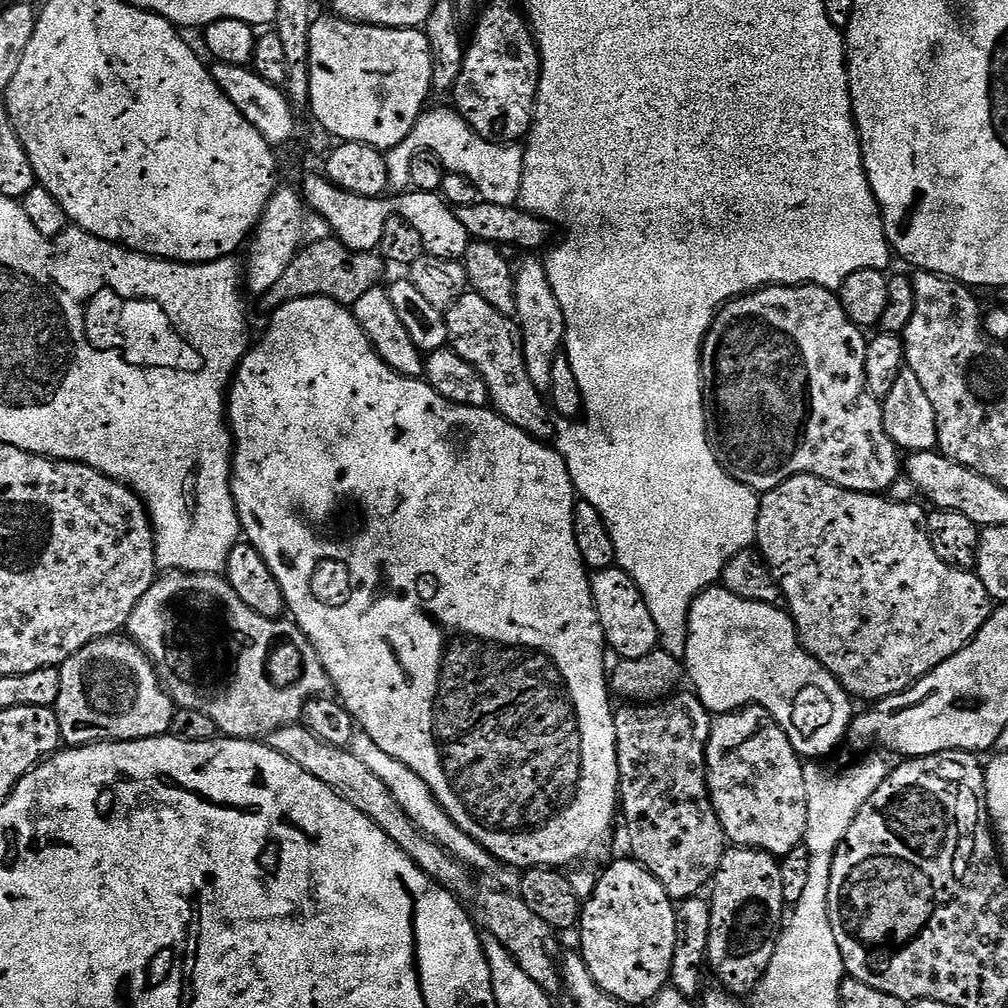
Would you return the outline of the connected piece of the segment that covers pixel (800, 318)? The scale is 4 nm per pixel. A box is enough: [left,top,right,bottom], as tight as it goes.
[700,284,902,494]

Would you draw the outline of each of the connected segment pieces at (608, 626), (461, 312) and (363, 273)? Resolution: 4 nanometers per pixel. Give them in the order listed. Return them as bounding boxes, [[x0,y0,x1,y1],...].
[[592,568,660,660],[446,290,554,441],[276,238,386,306]]

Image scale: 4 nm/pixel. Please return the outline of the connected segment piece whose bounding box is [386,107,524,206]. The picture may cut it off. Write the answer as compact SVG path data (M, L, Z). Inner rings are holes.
M429 107L410 130L410 134L398 146L387 149L388 187L392 190L404 190L410 185L410 162L414 154L433 152L443 162L445 169L456 176L465 176L480 191L479 199L494 206L513 206L520 199L522 174L524 173L524 148L505 146L476 134L460 116L460 113L448 108Z

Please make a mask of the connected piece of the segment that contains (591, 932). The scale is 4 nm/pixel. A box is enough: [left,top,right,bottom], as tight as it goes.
[578,858,677,1006]

